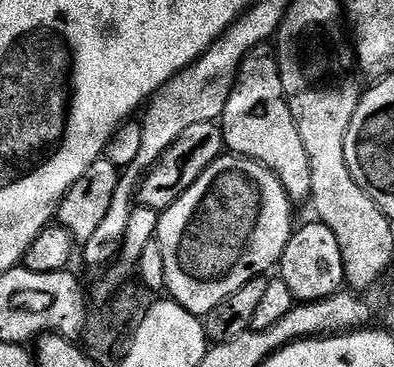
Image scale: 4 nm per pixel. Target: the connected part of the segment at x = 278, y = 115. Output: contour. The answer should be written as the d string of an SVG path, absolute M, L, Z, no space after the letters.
M269 46L253 48L246 54L231 94L227 98L225 113L219 121L223 144L234 157L246 156L257 166L271 170L285 187L290 201L308 201L311 190L311 162L307 162L307 150L303 150L303 138L295 126L295 118L285 101L283 82L279 74L277 57Z

